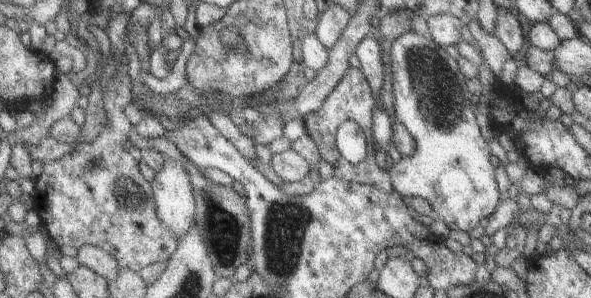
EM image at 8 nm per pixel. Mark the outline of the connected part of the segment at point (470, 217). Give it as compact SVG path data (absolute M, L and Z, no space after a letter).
M411 30L398 36L389 46L395 120L407 128L415 139L416 147L413 154L394 162L388 173L392 187L402 197L421 197L428 200L435 220L443 220L450 230L469 233L479 225L479 220L493 214L503 197L498 191L488 142L483 138L477 124L476 106L471 102L472 94L465 85L465 75L461 73L457 61L445 49L428 36Z

